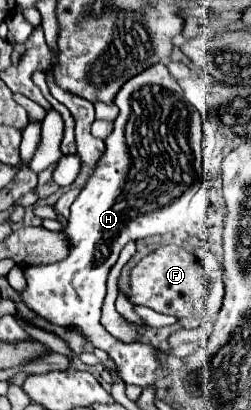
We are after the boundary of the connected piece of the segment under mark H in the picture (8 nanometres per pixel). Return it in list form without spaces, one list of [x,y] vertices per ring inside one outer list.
[[[163,61],[147,67],[143,73],[131,77],[123,89],[115,95],[115,105],[119,107],[119,117],[115,119],[113,133],[105,139],[105,155],[93,169],[89,181],[77,195],[75,203],[71,205],[71,215],[67,221],[67,227],[63,229],[69,237],[69,257],[51,265],[39,265],[39,267],[25,267],[25,279],[27,289],[23,291],[23,301],[27,307],[31,307],[37,315],[45,317],[51,323],[75,327],[79,329],[95,347],[105,349],[119,371],[119,377],[125,383],[133,383],[139,387],[147,387],[151,383],[157,383],[163,375],[169,373],[169,369],[159,369],[159,363],[155,359],[155,351],[147,343],[135,343],[125,345],[121,341],[115,341],[105,327],[99,323],[101,319],[101,305],[105,299],[105,281],[109,275],[109,269],[115,265],[119,251],[133,239],[149,237],[149,235],[163,235],[177,229],[179,223],[175,223],[177,211],[181,211],[187,203],[177,203],[177,199],[185,193],[197,193],[203,181],[203,147],[201,147],[201,113],[185,103],[183,89],[179,83],[171,77],[167,65]]]

